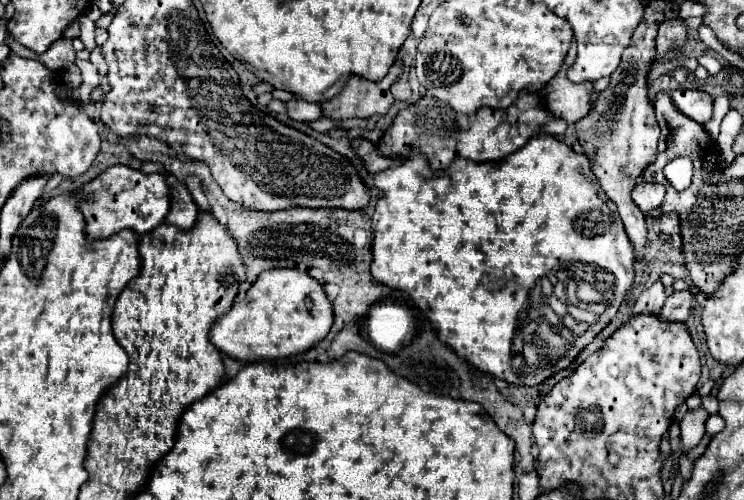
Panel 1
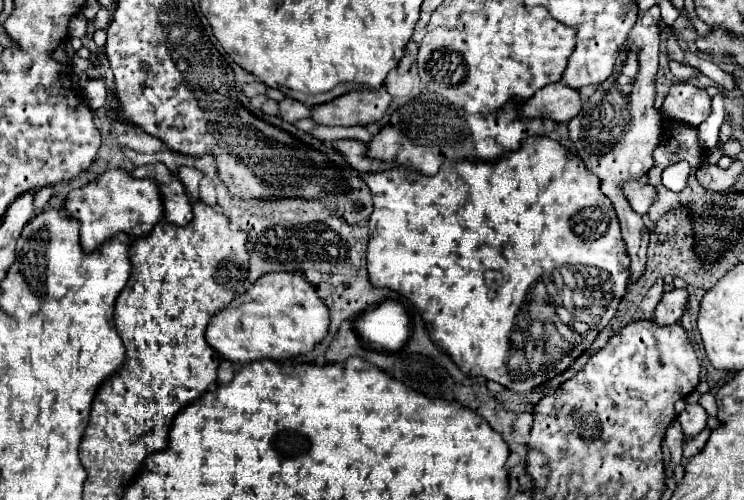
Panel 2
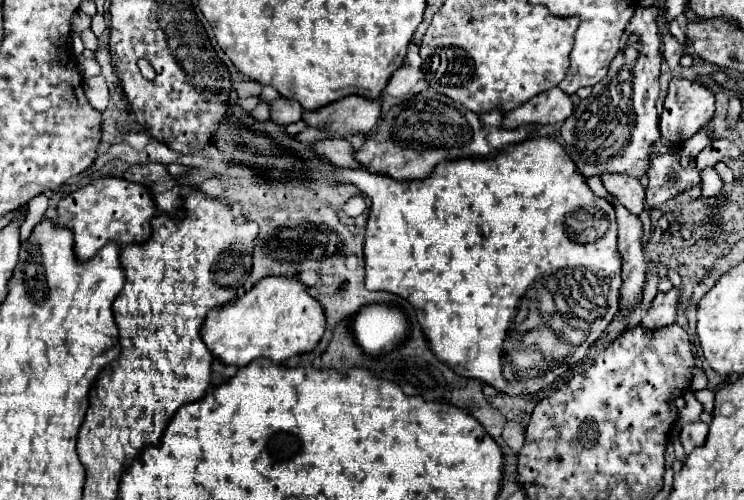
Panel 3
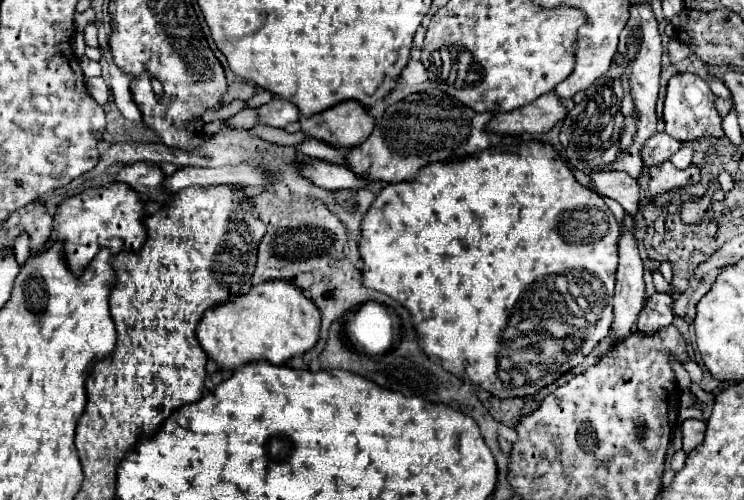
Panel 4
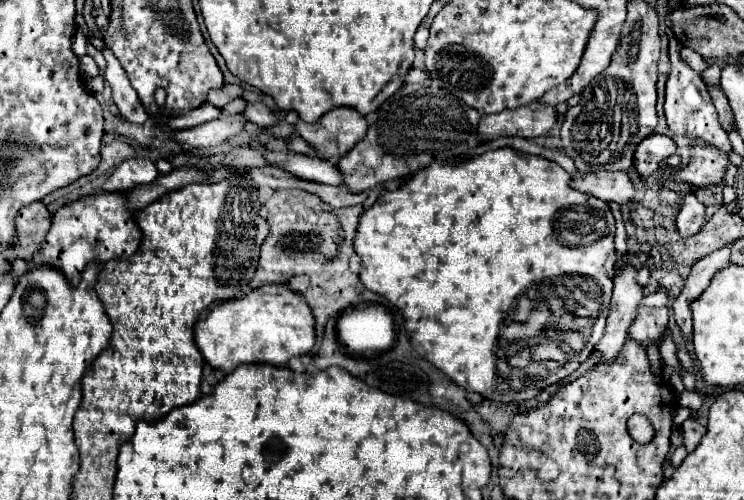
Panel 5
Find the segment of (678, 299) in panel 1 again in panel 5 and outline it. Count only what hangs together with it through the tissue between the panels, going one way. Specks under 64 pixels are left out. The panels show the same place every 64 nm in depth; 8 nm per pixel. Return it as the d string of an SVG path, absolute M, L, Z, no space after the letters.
M658 288L652 294L644 296L638 304L638 314L634 324L630 326L628 334L634 342L638 342L646 352L650 360L650 370L654 376L660 376L660 352L658 352L658 338L662 332L666 332L668 326L668 298L666 290Z

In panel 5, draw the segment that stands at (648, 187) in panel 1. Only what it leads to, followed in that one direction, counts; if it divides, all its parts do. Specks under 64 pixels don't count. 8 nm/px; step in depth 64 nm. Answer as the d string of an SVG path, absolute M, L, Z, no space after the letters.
M600 170L600 172L576 172L570 180L570 186L578 192L596 196L604 202L616 202L616 204L628 204L634 196L634 184L624 172L612 172L612 170Z

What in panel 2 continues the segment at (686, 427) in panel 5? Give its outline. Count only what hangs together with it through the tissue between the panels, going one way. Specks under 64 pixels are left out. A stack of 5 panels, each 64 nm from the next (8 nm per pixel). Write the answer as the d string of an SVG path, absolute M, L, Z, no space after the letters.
M704 428L700 434L696 434L692 438L684 436L684 458L690 458L694 452L702 450L706 440L708 440L708 436L710 436L710 428Z

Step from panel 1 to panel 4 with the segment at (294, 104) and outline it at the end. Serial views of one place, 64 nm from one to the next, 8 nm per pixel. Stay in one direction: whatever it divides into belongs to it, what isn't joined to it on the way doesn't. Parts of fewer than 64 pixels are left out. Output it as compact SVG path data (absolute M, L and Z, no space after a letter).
M274 98L268 104L258 106L256 112L258 112L258 122L260 124L276 126L276 128L284 128L286 124L296 122L296 116L300 116L300 112L294 104L288 104L286 100L278 100L278 98Z

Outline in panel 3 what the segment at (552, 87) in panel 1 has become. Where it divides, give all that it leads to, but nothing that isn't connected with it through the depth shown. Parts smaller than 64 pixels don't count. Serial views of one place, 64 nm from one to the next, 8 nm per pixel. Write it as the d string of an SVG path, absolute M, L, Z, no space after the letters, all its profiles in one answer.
M550 88L540 96L534 96L516 110L504 114L504 128L522 128L528 124L558 124L572 114L572 100L560 88Z

